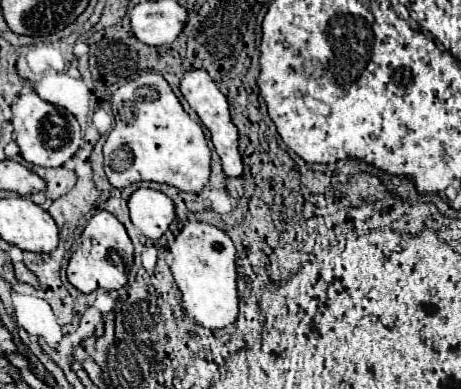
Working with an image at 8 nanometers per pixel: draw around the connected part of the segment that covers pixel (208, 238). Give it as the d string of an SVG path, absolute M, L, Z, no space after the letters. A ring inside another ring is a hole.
M187 222L169 246L173 254L171 272L183 294L187 316L205 328L225 328L237 318L237 272L235 246L231 238L207 222Z

